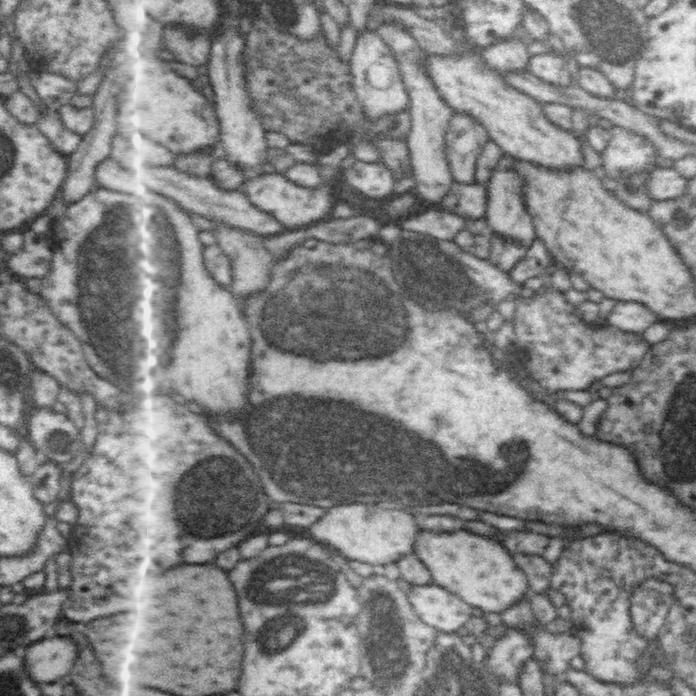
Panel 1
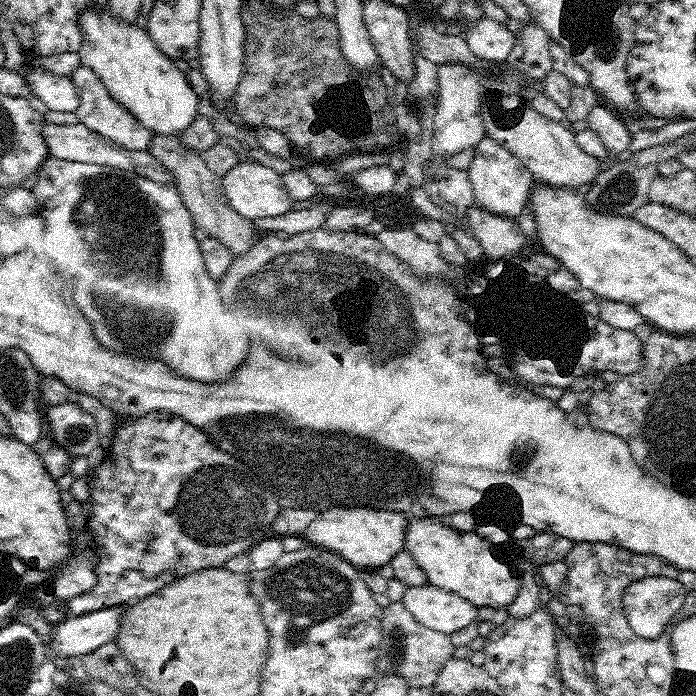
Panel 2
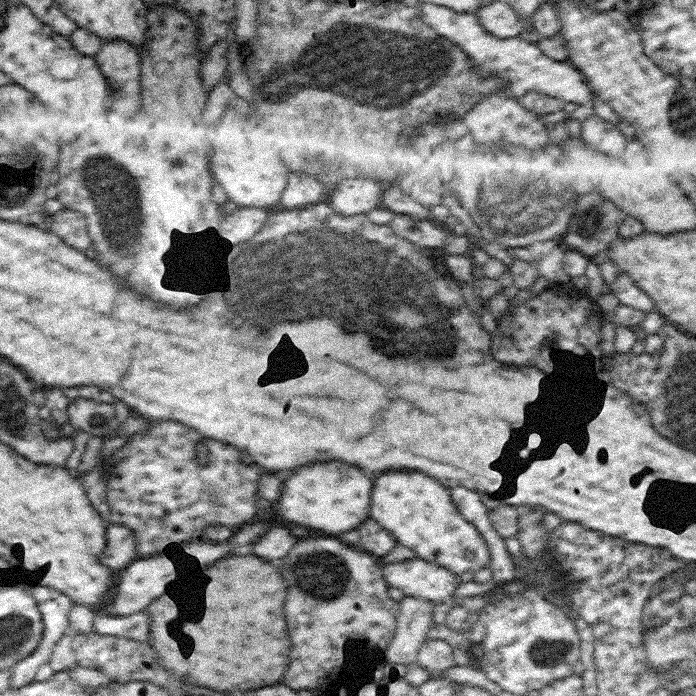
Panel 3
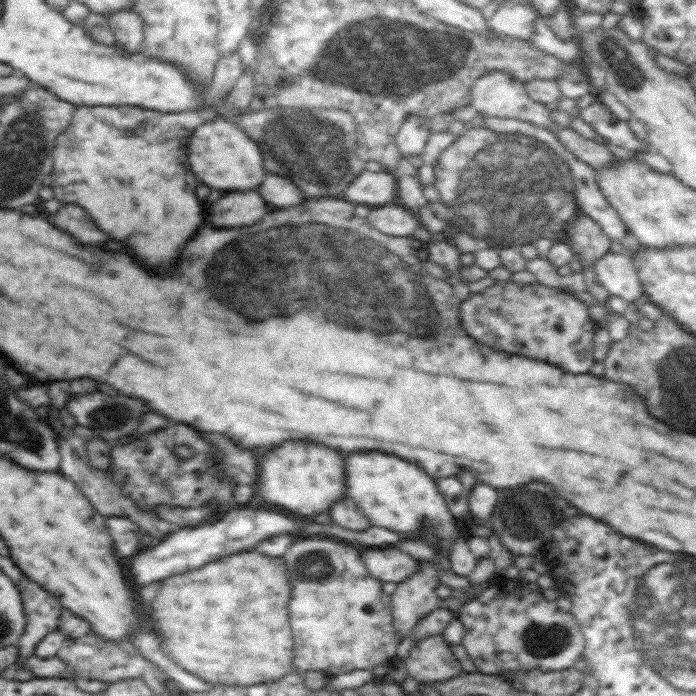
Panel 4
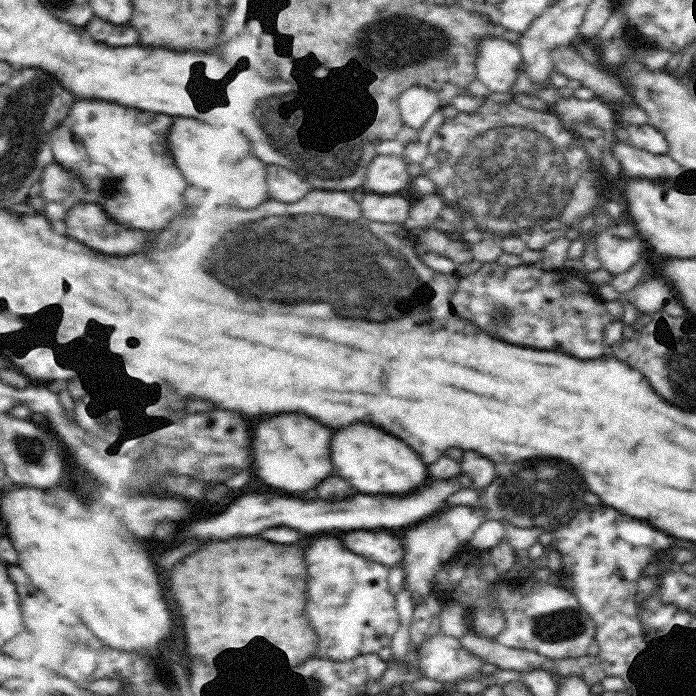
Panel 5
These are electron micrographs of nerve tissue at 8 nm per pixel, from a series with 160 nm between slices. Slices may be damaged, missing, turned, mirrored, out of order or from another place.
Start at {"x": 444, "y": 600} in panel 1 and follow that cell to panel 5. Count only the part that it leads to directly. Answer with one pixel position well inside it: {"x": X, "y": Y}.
{"x": 381, "y": 548}

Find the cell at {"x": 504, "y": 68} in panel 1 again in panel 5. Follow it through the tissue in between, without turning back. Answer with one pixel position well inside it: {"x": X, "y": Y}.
{"x": 528, "y": 1}

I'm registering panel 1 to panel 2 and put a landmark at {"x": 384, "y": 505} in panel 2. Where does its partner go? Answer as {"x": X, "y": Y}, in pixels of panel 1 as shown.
{"x": 375, "y": 492}

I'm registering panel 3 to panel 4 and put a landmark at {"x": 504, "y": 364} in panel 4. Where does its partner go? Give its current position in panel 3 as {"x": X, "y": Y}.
{"x": 512, "y": 364}

